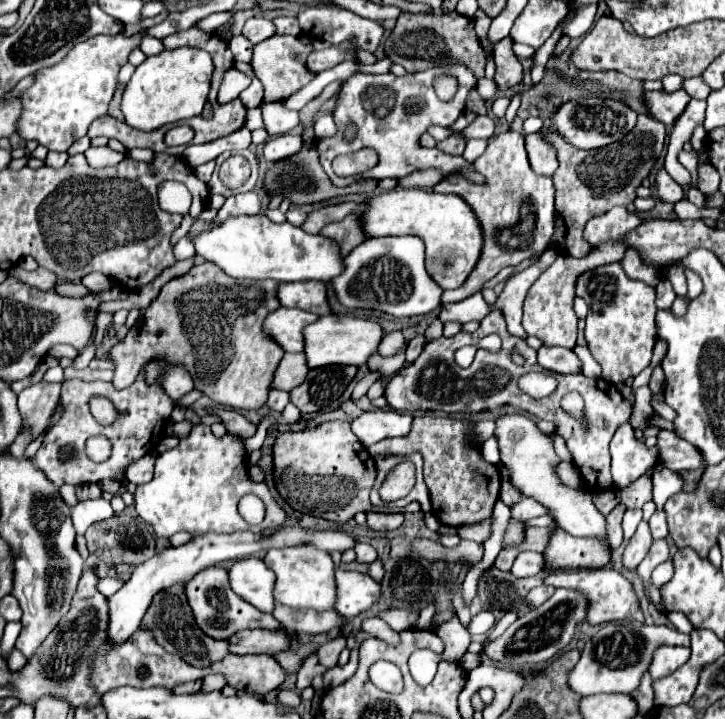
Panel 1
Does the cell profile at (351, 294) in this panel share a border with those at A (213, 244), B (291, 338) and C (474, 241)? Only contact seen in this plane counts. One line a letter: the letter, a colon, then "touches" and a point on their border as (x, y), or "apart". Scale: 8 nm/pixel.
A: touches (342, 270)
B: apart
C: touches (424, 253)

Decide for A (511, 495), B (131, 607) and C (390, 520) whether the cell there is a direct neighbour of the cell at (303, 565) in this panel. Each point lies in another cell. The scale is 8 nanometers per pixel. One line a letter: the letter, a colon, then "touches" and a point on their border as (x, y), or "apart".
A: apart
B: touches (298, 544)
C: apart

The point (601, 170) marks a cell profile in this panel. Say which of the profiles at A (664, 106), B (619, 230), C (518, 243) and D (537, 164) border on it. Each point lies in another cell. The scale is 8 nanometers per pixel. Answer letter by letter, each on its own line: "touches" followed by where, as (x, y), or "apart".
A: touches (662, 122)
B: touches (600, 215)
C: touches (554, 210)
D: touches (554, 151)

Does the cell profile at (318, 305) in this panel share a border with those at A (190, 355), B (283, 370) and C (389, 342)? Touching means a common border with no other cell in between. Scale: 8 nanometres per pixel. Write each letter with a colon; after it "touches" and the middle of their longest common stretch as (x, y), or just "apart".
A: touches (277, 295)
B: apart
C: apart

